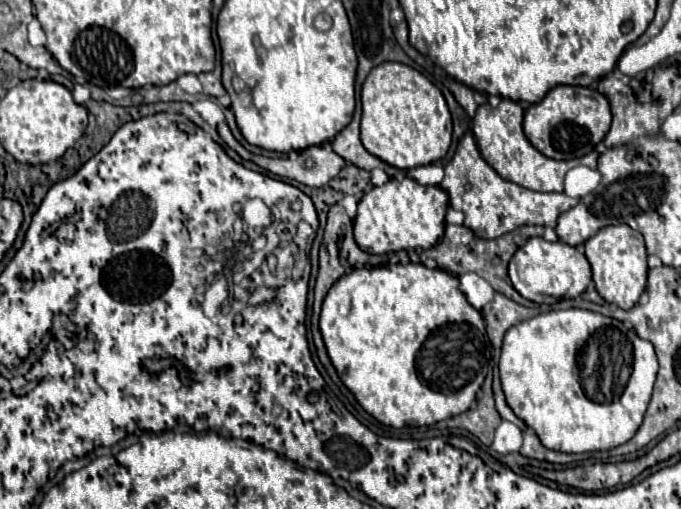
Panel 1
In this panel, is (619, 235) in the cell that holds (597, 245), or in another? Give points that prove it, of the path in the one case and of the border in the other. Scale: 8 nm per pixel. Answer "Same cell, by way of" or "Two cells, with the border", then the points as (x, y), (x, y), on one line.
Same cell, by way of (602, 234)

